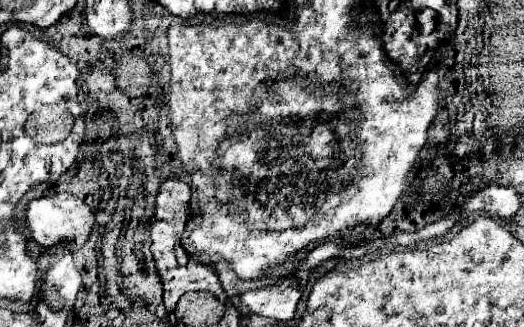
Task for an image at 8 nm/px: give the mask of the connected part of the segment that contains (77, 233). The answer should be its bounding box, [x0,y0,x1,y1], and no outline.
[24,193,94,245]

